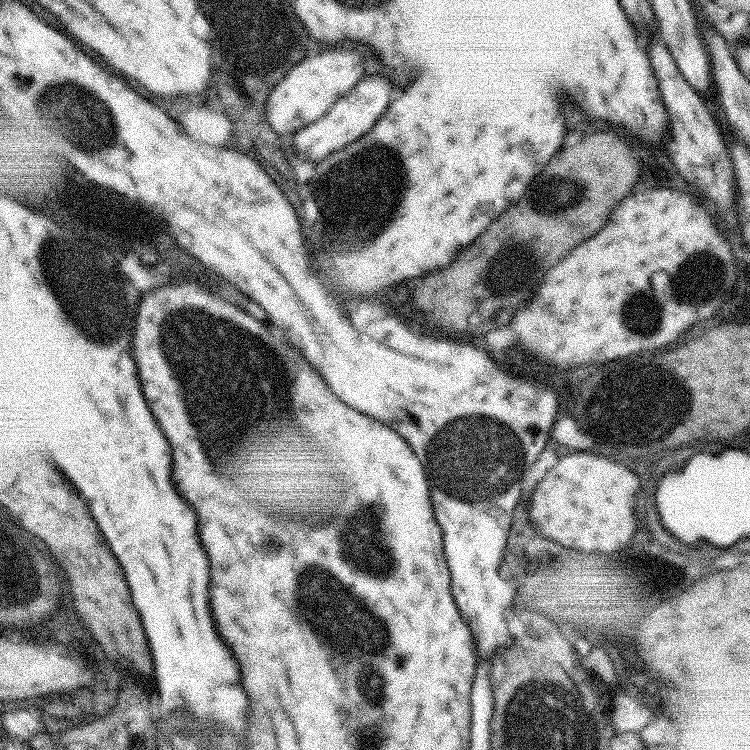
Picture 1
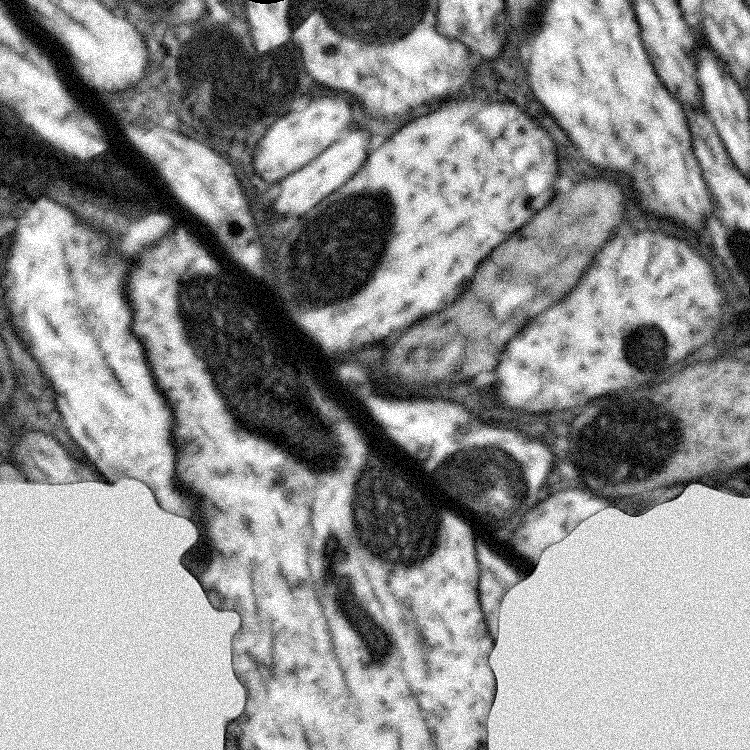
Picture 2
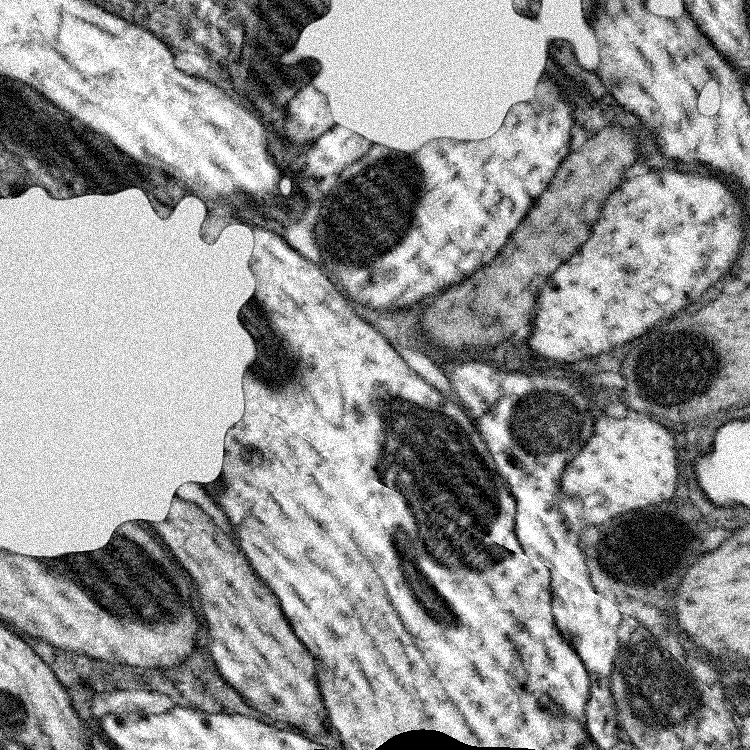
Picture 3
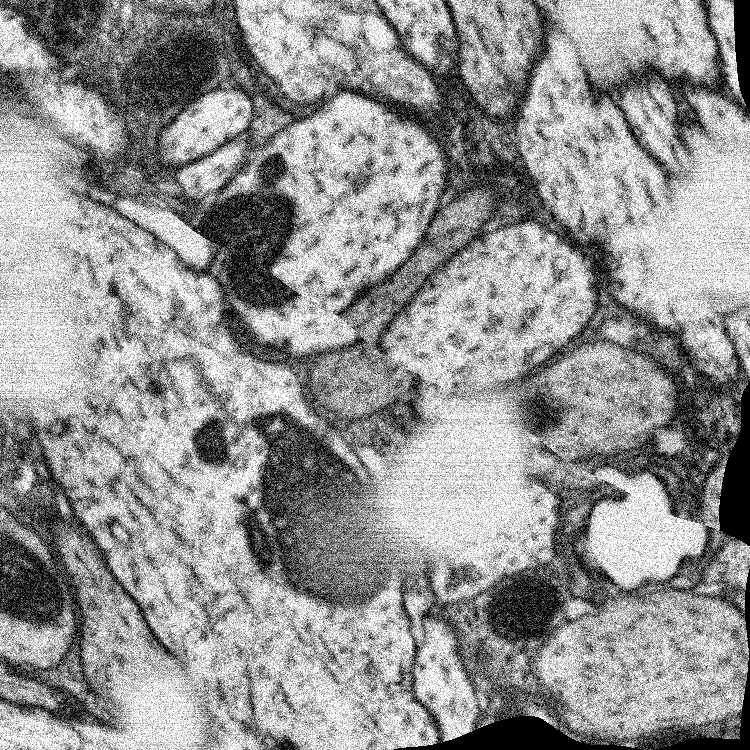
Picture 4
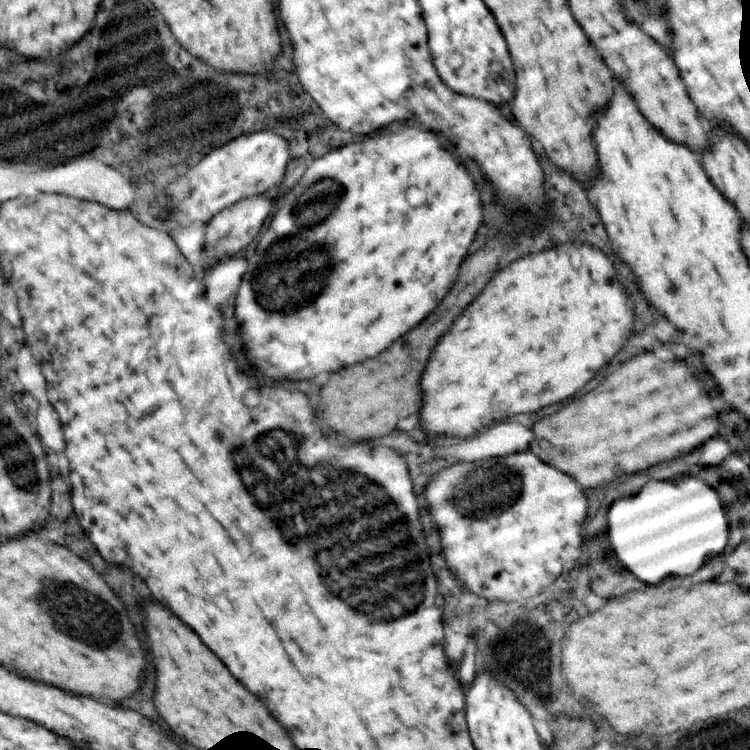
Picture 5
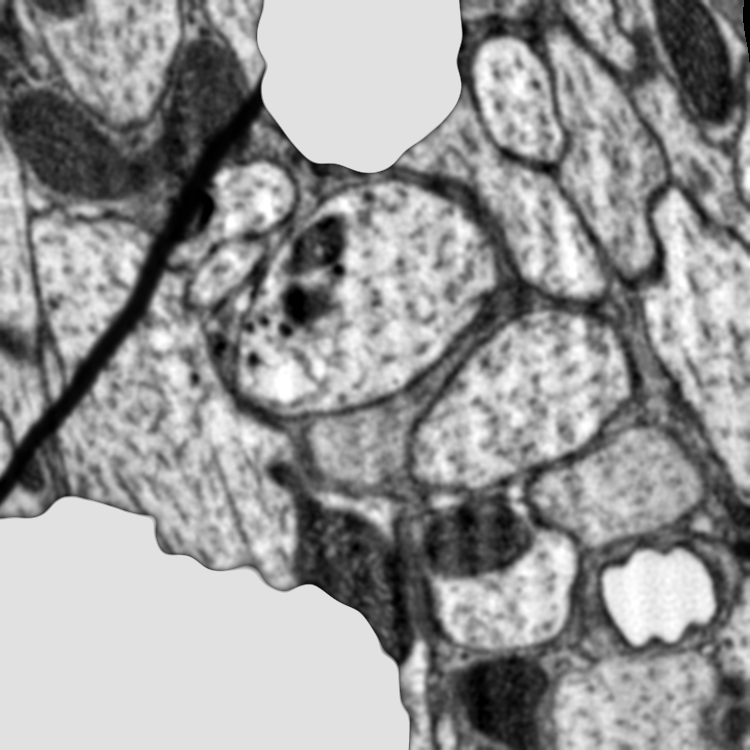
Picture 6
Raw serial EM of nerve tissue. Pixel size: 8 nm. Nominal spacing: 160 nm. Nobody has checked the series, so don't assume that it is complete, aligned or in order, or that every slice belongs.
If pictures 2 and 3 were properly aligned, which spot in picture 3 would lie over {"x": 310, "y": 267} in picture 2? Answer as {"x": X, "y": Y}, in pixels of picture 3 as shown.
{"x": 364, "y": 208}

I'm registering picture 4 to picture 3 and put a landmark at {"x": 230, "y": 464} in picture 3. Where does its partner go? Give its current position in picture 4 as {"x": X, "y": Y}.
{"x": 101, "y": 459}

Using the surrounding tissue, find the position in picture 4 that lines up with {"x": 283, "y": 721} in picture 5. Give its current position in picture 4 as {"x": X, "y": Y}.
{"x": 234, "y": 713}

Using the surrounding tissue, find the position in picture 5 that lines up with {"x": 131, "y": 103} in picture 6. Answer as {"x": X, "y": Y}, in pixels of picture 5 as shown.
{"x": 66, "y": 70}

